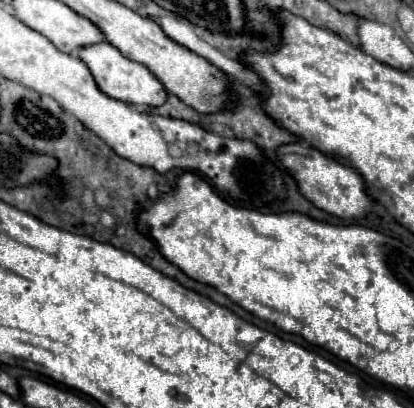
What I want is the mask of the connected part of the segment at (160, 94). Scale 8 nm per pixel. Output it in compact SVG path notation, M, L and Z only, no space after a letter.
M102 42L102 44L96 44L96 46L88 46L88 48L80 48L78 50L78 58L90 68L98 88L104 94L108 94L108 96L112 96L116 100L130 102L130 104L142 104L142 106L148 106L148 108L158 108L158 106L162 106L168 100L166 88L162 86L162 82L146 66L142 66L138 62L132 62L130 58L124 58L120 54L120 50L116 50L108 42Z

